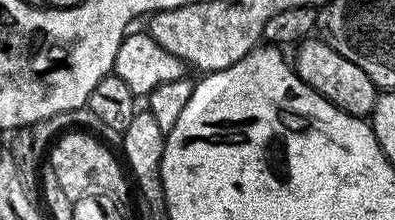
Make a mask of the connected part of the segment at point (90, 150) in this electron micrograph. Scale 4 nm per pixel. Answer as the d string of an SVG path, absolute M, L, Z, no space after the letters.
M65 132L48 149L48 167L56 174L60 190L64 190L64 194L68 194L72 201L85 196L113 196L115 200L125 202L130 196L131 185L119 157L114 157L110 152L113 151L96 136L83 132Z

